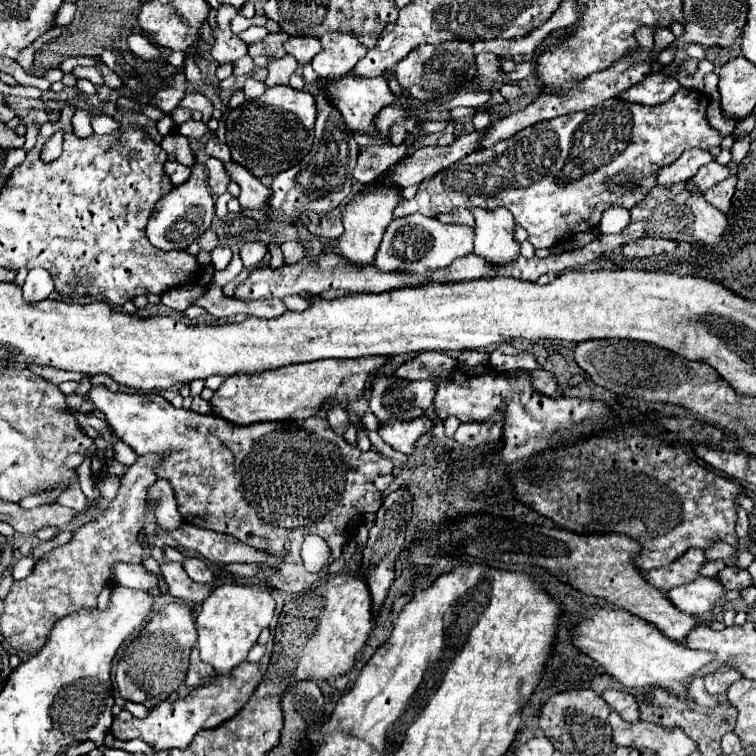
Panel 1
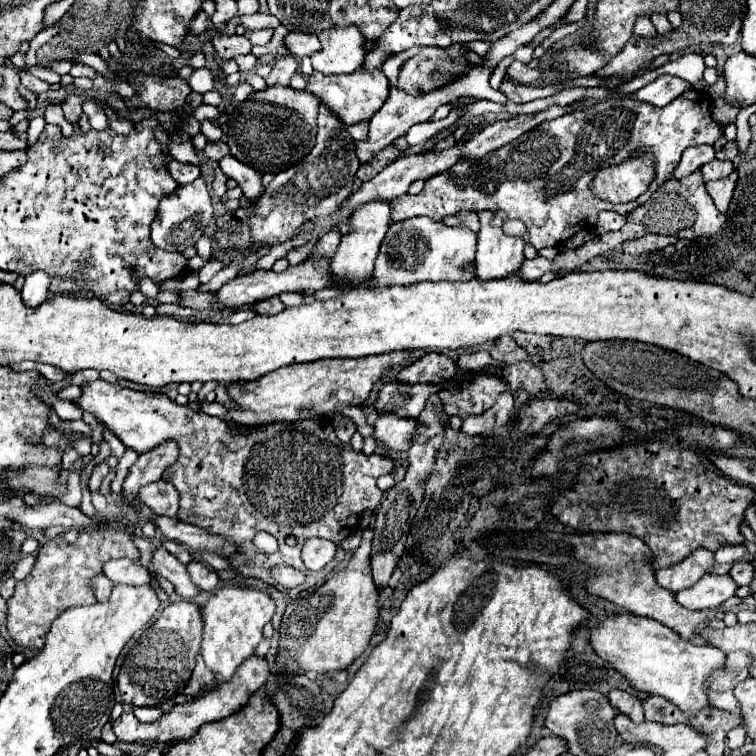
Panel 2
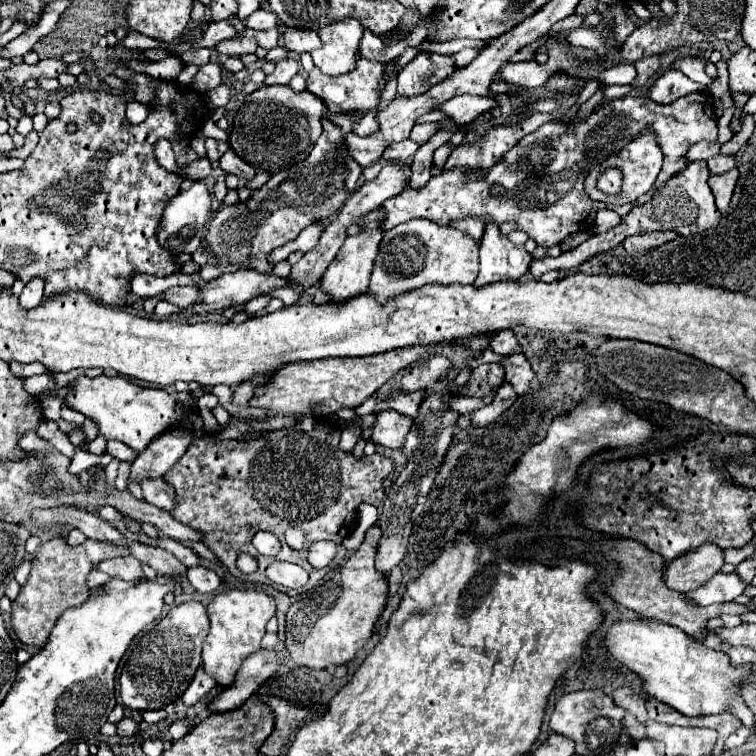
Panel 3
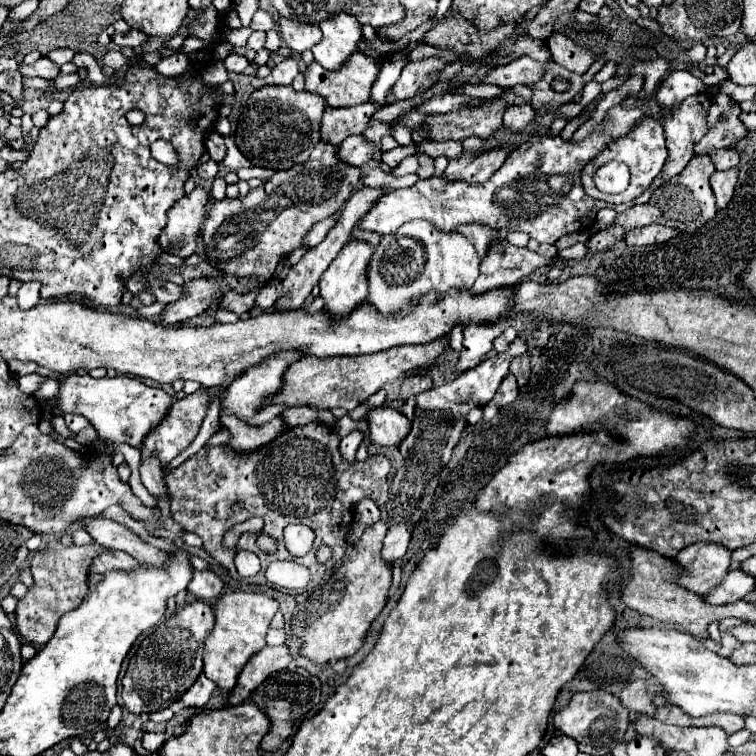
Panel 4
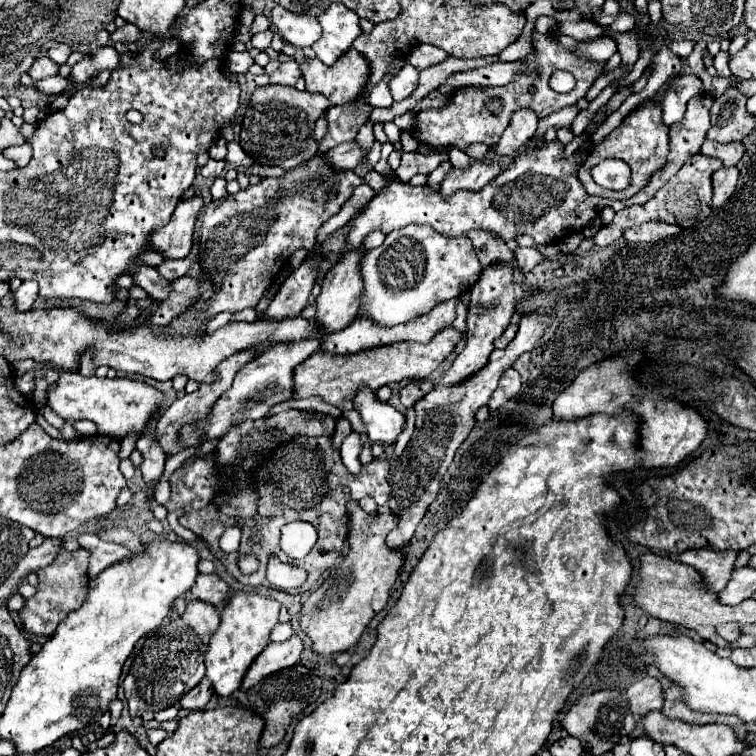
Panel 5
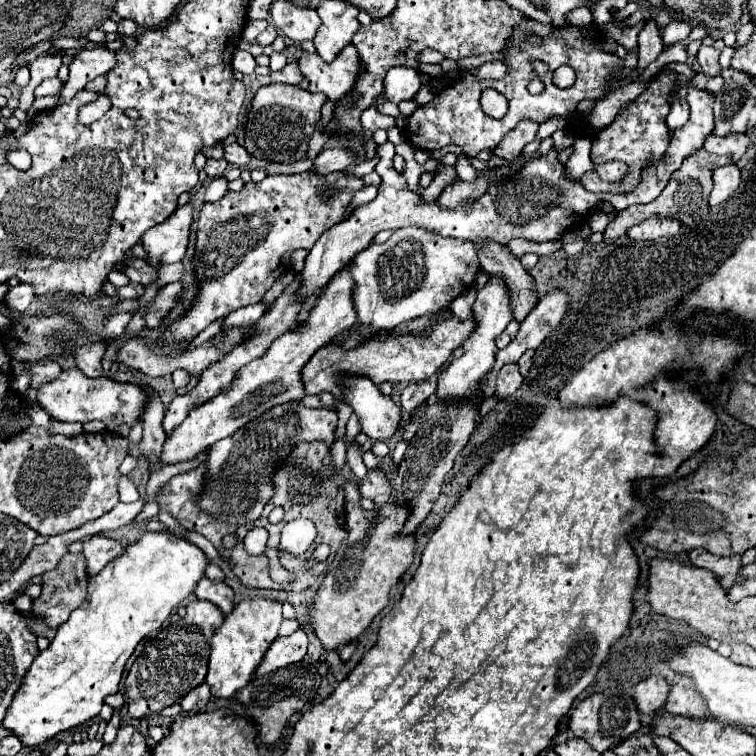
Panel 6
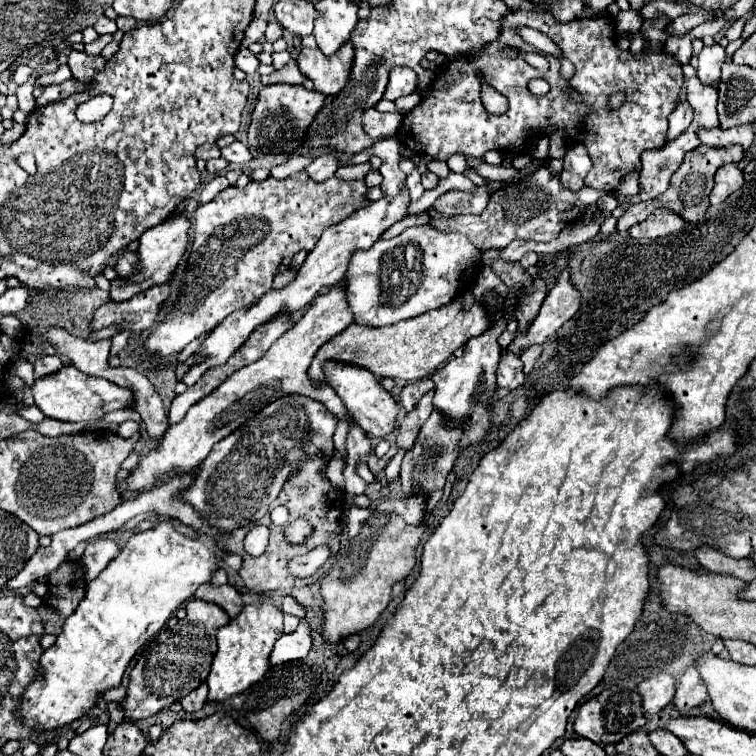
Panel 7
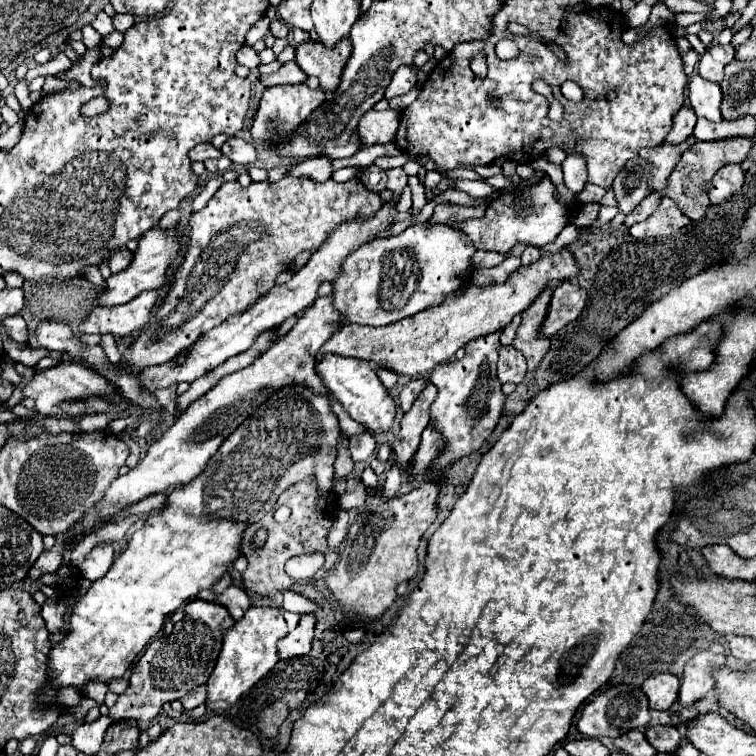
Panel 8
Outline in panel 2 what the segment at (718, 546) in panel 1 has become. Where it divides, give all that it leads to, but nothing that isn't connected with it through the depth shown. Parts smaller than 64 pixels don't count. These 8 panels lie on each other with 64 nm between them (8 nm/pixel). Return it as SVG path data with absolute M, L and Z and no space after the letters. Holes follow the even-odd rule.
M720 546L716 552L714 552L714 560L716 562L726 562L726 564L734 564L738 560L742 560L746 554L746 548L744 546Z

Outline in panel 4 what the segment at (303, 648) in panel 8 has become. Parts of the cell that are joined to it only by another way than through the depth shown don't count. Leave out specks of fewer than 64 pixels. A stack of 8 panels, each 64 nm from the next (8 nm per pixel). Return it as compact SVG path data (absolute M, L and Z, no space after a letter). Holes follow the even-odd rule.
M264 646L242 668L238 682L226 700L226 706L242 704L272 672L286 668L290 664L290 660L292 658L290 658L288 646Z

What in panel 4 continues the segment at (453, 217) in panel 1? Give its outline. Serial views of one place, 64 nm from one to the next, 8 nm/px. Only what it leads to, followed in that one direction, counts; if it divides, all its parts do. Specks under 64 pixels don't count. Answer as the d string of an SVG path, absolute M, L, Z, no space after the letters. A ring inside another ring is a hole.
M466 224L466 226L458 226L456 230L472 240L472 244L476 246L476 252L478 252L480 258L486 256L486 248L490 246L490 240L498 238L498 232L492 230L492 228L486 228L484 224L470 224L470 226Z

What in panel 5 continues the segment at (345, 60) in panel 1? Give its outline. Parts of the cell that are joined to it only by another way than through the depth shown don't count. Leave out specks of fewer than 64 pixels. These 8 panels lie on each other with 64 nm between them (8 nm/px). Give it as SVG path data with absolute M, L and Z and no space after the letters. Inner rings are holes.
M332 4L322 16L318 16L322 26L322 38L312 46L316 58L326 66L332 66L342 54L352 48L352 42L362 34L358 16L350 12L344 4Z

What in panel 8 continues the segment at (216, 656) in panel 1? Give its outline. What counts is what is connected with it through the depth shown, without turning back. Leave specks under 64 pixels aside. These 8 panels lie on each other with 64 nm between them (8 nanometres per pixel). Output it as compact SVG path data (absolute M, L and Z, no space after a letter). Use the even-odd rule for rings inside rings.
M250 606L246 614L234 622L230 630L222 634L222 650L216 658L216 666L206 684L208 700L224 700L234 704L244 692L248 692L260 678L264 678L278 662L276 642L288 634L284 616L278 608L256 608Z

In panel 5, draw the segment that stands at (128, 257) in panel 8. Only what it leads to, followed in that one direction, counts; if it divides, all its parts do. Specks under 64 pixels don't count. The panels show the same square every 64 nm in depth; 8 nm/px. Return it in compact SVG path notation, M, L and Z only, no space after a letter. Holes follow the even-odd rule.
M140 266L134 274L134 280L140 288L144 288L156 302L164 300L170 290L172 290L172 284L168 280L164 280L156 268L150 268L150 266Z

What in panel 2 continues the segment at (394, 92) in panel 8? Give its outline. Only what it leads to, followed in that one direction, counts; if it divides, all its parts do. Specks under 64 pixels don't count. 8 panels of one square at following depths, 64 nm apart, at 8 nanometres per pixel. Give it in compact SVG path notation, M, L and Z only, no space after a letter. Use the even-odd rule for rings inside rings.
M450 44L448 48L422 48L416 56L406 60L398 74L398 88L412 96L426 94L440 86L446 86L470 70L466 44Z

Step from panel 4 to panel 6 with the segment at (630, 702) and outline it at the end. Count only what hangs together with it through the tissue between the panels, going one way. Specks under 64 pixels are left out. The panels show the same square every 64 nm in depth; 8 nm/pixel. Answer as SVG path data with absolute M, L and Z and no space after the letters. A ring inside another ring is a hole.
M648 676L646 680L638 682L634 686L634 702L638 706L640 714L654 714L662 708L662 704L666 702L666 692L670 690L670 686L666 684L666 680L662 676Z

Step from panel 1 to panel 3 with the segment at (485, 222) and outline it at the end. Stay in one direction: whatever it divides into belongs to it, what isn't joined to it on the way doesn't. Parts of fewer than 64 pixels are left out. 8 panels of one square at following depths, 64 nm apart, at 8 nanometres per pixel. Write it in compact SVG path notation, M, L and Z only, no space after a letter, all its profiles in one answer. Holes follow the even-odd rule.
M486 222L484 236L480 240L480 272L476 286L502 282L502 280L520 280L528 272L532 256L524 246L516 246L508 236L500 234L496 222Z

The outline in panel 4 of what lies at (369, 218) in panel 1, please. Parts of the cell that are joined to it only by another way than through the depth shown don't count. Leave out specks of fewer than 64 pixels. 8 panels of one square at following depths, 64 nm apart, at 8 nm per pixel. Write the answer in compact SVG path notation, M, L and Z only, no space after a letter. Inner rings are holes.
M364 240L346 242L346 246L340 250L340 254L334 258L334 262L328 266L322 280L318 282L320 296L326 302L326 306L324 306L326 312L330 312L334 316L346 316L348 312L352 312L358 304L362 304L366 300L366 294L368 294L366 272L368 272L368 262L370 262L374 250L376 248Z

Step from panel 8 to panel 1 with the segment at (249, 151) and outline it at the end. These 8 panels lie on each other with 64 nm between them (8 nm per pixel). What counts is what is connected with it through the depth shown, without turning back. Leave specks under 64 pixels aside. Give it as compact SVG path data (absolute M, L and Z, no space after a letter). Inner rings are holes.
M199 93L186 94L180 102L179 107L187 108L193 112L201 112L203 115L202 121L205 124L212 118L214 109L212 103L204 95ZM228 162L226 164L226 170L230 172L232 180L242 190L240 196L238 196L238 202L240 202L240 208L242 210L264 210L264 212L270 210L270 204L268 204L268 200L272 196L272 190L270 188L266 188L254 174L250 174L240 164Z

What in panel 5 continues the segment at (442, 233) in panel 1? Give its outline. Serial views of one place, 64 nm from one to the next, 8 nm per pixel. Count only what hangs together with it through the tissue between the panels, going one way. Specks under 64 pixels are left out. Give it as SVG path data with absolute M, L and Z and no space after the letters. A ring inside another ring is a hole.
M408 224L390 232L382 246L364 254L362 312L368 312L382 326L402 324L414 316L422 316L438 302L466 294L480 272L482 266L466 236L446 238L430 226Z

